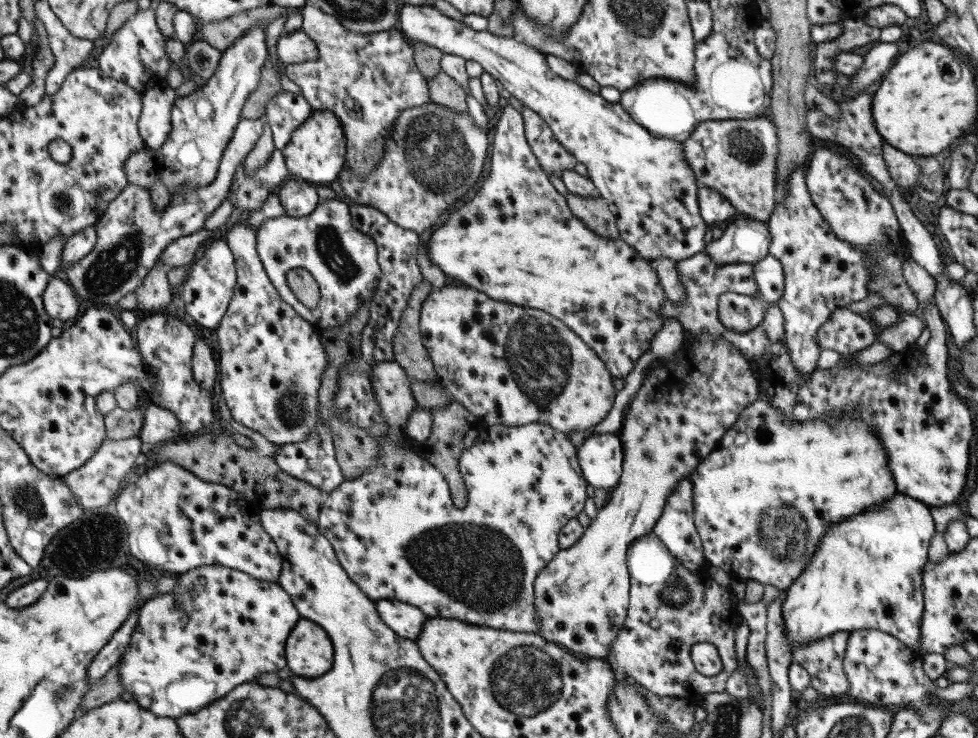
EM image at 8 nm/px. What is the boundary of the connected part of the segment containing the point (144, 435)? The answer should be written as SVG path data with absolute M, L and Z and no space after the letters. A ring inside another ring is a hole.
M149 404L146 406L143 425L137 437L141 439L141 442L147 442L147 444L155 442L158 444L159 441L176 440L180 437L179 431L177 420L169 410Z

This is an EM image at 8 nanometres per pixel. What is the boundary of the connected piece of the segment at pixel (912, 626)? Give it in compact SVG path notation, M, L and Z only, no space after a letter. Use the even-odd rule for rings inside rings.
M897 492L889 501L871 506L869 510L845 518L843 522L833 522L821 536L817 550L801 574L783 591L781 618L785 622L784 634L789 649L817 642L837 632L876 629L917 651L921 640L919 622L923 610L921 571L928 560L927 549L933 533L934 522L928 506Z

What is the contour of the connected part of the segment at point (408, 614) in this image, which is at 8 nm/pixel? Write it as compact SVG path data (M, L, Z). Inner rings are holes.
M394 600L373 601L377 615L393 633L404 639L415 640L421 633L428 616L421 610Z

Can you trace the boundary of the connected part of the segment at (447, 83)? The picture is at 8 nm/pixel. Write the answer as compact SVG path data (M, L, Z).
M443 71L437 72L431 80L427 81L428 95L430 100L439 104L439 106L445 106L453 112L459 112L459 114L466 114L466 93L455 80L449 78Z

